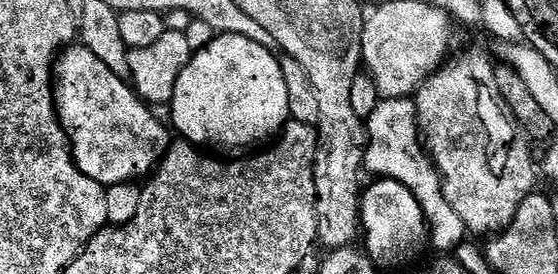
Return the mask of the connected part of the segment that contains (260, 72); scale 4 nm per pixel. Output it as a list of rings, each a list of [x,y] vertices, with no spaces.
[[[217,35],[202,51],[200,48],[194,54],[183,73],[179,73],[171,104],[173,123],[180,138],[198,149],[249,147],[252,143],[264,144],[280,132],[290,120],[287,85],[283,82],[280,58],[273,56],[265,46],[264,42],[256,43],[242,35]]]

